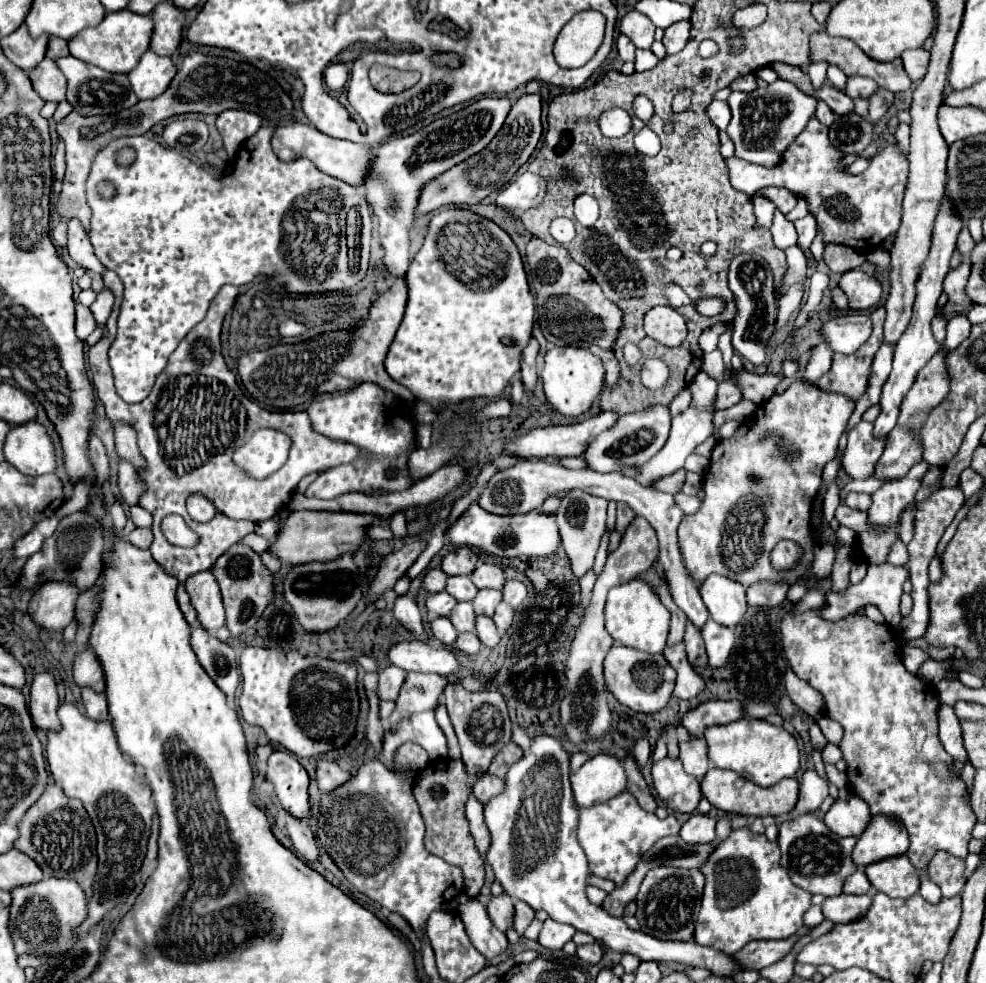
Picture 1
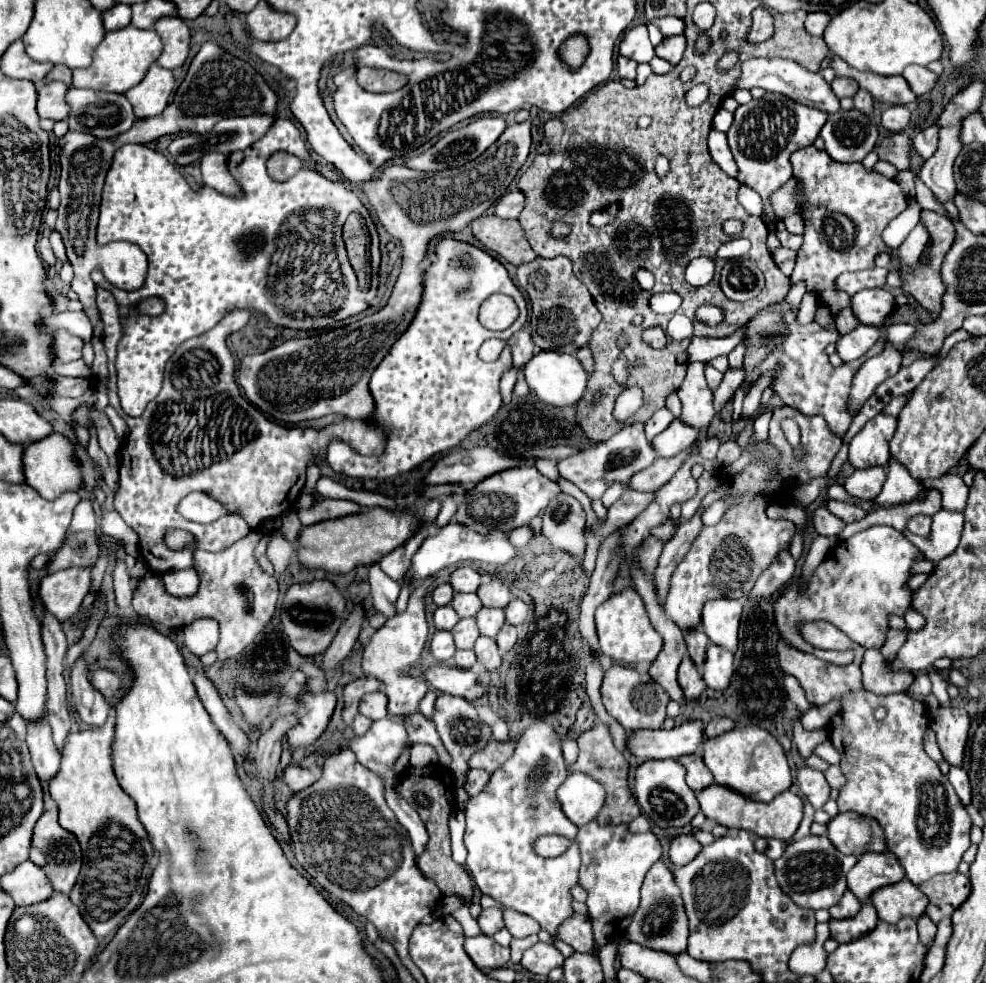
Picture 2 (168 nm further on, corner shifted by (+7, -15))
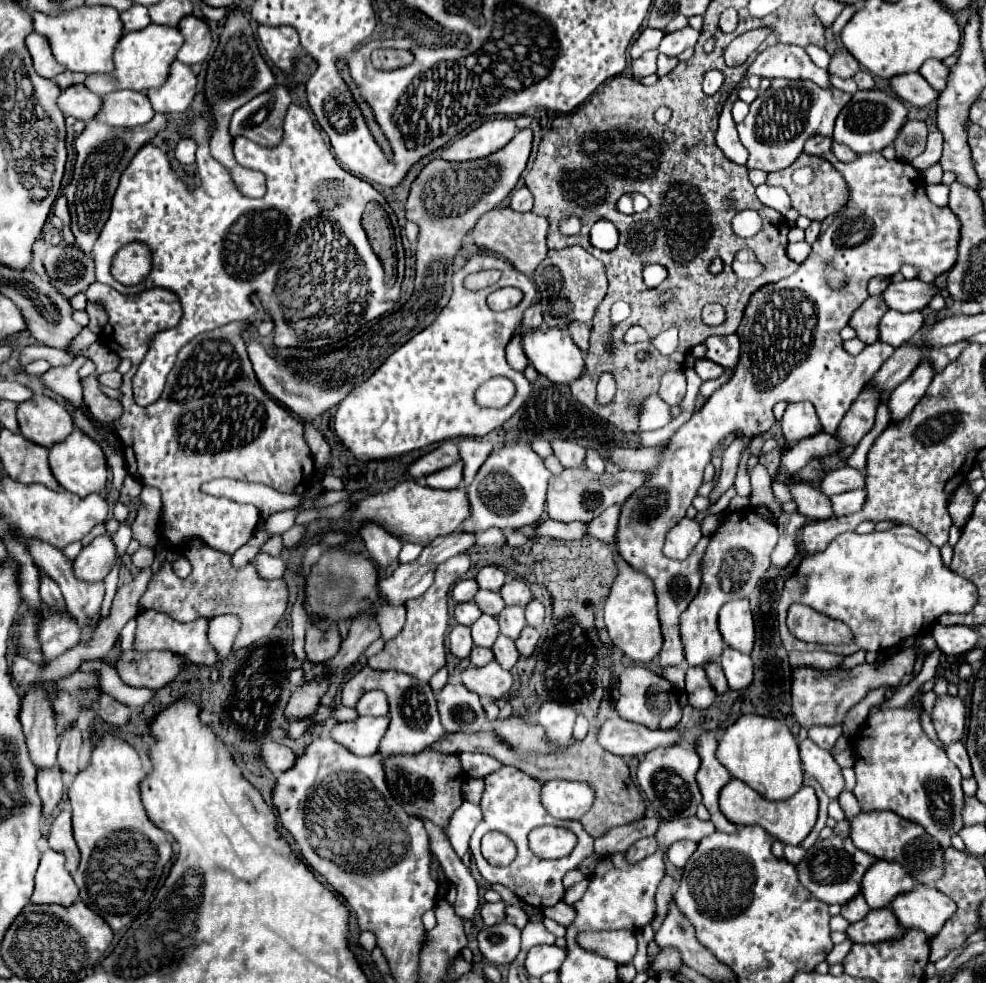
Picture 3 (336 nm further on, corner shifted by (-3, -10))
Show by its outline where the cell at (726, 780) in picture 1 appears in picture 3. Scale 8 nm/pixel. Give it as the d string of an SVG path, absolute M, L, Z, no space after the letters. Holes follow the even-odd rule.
M731 778L731 782L727 786L723 786L723 790L719 794L719 810L733 824L741 824L741 826L743 824L757 824L757 826L763 826L771 836L779 838L783 844L797 846L811 832L811 828L815 826L815 820L817 820L817 796L815 796L815 790L811 786L803 786L791 798L773 802L773 800L765 800L763 796L759 796L747 784Z

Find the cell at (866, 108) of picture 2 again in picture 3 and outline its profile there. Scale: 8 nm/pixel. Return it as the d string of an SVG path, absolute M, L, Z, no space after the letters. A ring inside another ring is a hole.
M859 70L859 74L855 74L853 78L859 86L859 90L875 90L875 80L867 70Z

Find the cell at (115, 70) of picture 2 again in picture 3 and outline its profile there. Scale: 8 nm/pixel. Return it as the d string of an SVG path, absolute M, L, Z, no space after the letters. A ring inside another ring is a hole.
M149 24L145 30L125 32L113 52L113 62L115 62L113 72L111 74L91 74L91 76L87 76L85 86L99 96L109 94L113 90L145 92L149 88L157 88L159 84L163 84L167 80L169 66L175 60L175 54L181 48L181 44L183 44L181 32L171 26Z

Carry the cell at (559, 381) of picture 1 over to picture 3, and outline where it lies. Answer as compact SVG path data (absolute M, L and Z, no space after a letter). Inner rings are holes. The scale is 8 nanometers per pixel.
M539 328L523 336L523 350L535 370L553 384L571 384L583 376L585 354L565 330Z

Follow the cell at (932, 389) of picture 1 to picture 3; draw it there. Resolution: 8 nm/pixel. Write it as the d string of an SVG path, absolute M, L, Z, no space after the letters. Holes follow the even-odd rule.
M851 466L829 472L821 482L821 490L827 496L847 492L847 490L859 490L859 488L861 490L865 488L865 472L861 472L857 468L851 468Z

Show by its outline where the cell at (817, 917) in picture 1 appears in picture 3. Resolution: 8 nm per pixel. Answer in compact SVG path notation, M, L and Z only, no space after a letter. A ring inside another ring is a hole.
M847 940L847 942L843 942L843 944L837 944L837 946L833 946L833 950L827 954L827 964L839 964L845 956L847 956L847 950L851 948L851 940Z

